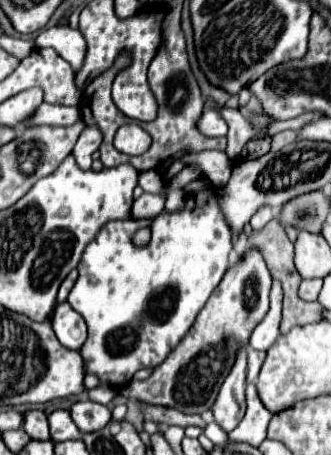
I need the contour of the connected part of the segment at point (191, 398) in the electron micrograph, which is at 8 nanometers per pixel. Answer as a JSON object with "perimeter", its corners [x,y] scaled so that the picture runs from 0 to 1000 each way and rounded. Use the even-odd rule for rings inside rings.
{"perimeter":[[[755,543],[737,565],[701,582],[659,622],[659,635],[634,648],[634,662],[604,679],[586,714],[562,741],[514,771],[514,785],[477,807],[465,807],[447,833],[399,833],[369,851],[369,868],[399,873],[423,886],[526,895],[550,908],[616,908],[628,903],[671,851],[671,837],[689,829],[719,767],[743,763],[767,719],[798,701],[810,684],[822,609],[804,591],[792,556]]]}

